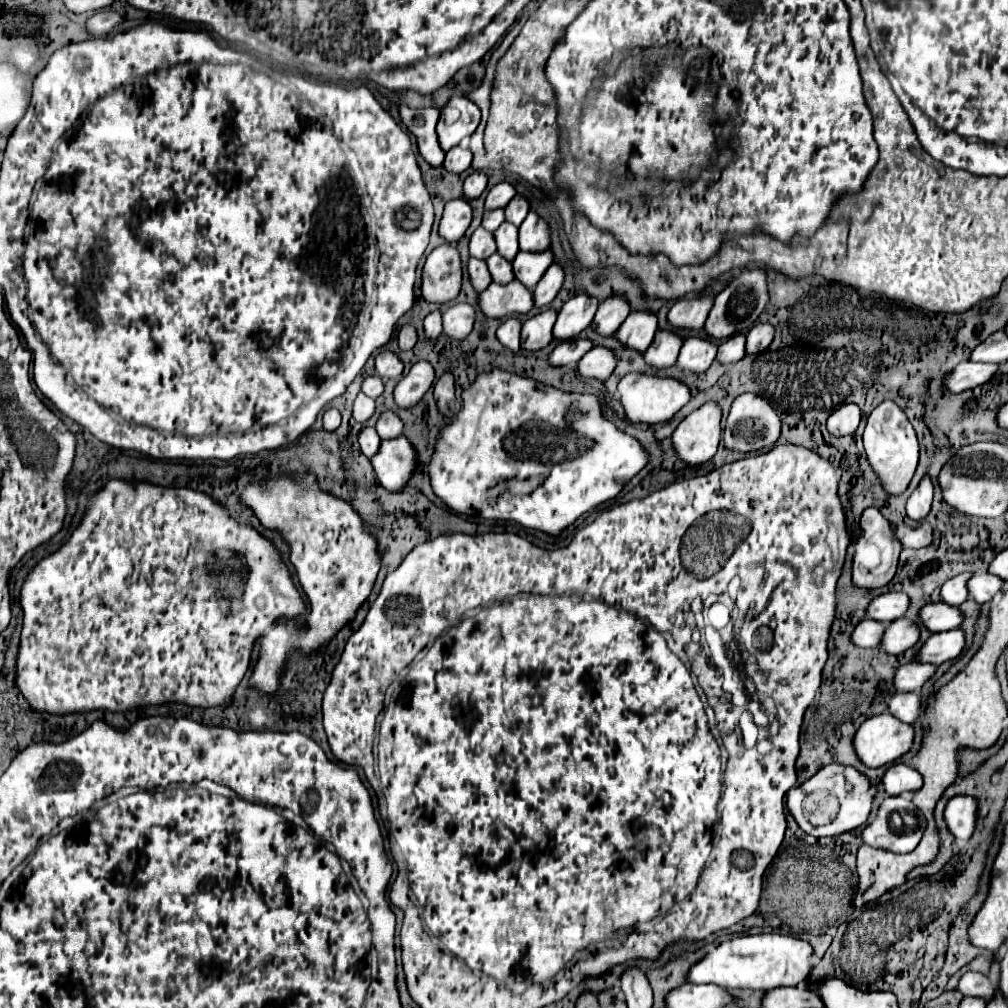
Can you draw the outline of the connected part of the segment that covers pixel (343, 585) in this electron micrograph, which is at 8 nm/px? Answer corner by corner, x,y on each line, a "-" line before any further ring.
279,474
269,482
249,484
241,498
253,508
255,516
267,528
277,528
287,538
291,544
289,560
293,562
299,582
311,600
311,612
305,616
309,628
305,632
277,626
263,638
261,656
249,684
271,694
279,688
279,672
291,648
301,648
303,652
321,650
337,630
355,616
357,608
371,594
375,584
379,554
375,538
357,512
341,498
321,492
313,474

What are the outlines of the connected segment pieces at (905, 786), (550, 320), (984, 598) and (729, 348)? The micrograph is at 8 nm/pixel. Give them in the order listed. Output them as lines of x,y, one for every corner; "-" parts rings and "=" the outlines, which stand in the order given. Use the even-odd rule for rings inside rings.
901,762
893,764
883,776
883,786
889,796
897,796
903,792
915,792
921,788
921,784
923,784
921,774
=
545,310
525,320
521,328
521,348
531,350
531,352
545,348
553,340
551,328
555,324
555,318
557,318
555,310
=
985,572
985,574
973,574
969,578
969,584
967,584
967,590
969,590
969,596
977,602
977,604
983,604
983,602
989,602
1003,586
1003,580
=
735,334
733,338
727,338
719,344
717,350
717,362
723,366
735,364
745,356
745,334

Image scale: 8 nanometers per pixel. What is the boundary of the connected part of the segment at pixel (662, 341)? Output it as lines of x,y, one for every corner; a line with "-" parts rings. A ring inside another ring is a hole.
671,330
657,332
655,338
653,338
653,344
645,352
647,366
657,368
657,370
673,366
675,360
677,360
681,344
683,344
683,340
677,334
673,334

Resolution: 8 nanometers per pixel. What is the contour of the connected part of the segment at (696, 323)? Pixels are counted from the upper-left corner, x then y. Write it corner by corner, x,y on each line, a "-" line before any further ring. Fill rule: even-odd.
709,296
697,298
679,298
667,314
667,322
673,330
699,330
705,324
705,318
713,306

